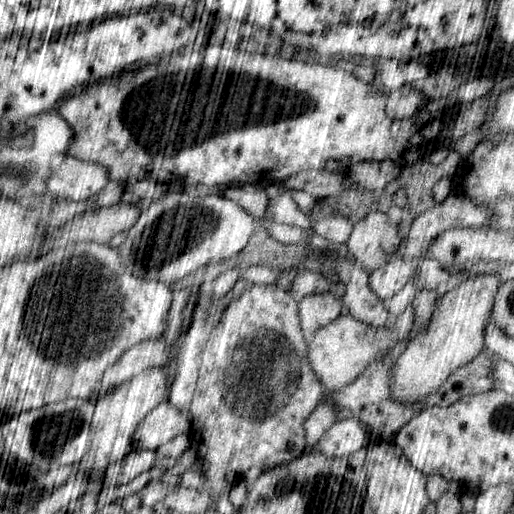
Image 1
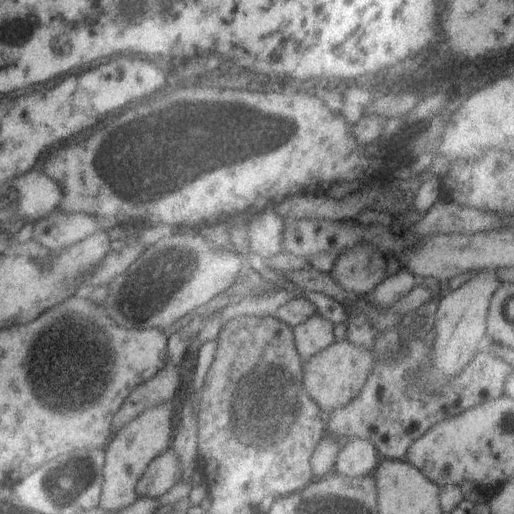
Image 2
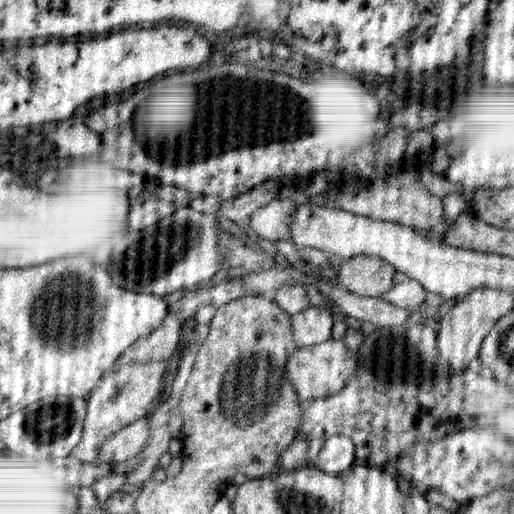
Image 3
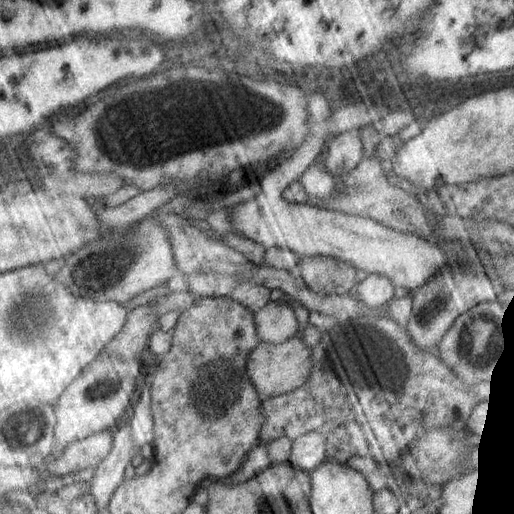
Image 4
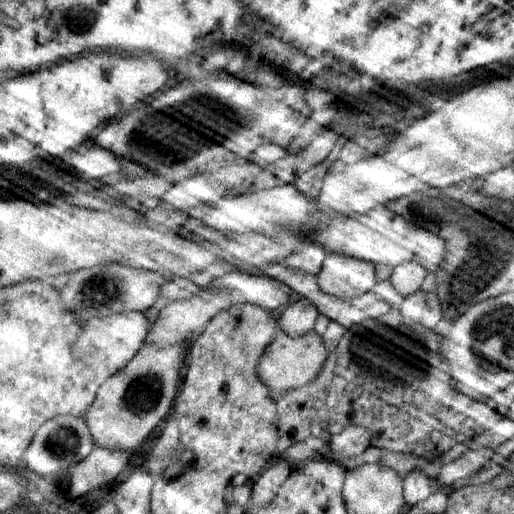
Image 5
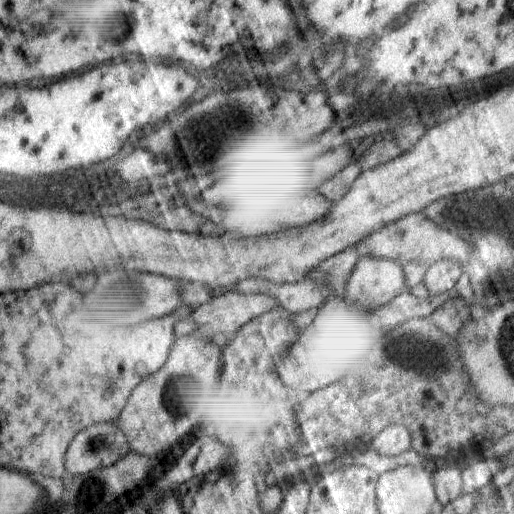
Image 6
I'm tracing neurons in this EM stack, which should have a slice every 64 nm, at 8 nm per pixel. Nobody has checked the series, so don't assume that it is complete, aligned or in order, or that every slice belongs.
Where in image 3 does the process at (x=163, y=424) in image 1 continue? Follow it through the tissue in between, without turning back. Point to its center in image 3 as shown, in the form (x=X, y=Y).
(x=126, y=444)

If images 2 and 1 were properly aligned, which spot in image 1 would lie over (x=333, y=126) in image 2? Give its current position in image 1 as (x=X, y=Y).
(x=360, y=104)

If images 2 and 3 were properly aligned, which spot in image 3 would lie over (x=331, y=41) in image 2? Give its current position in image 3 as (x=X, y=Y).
(x=382, y=41)

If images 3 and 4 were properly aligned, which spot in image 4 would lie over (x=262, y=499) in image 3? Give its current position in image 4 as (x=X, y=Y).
(x=233, y=499)

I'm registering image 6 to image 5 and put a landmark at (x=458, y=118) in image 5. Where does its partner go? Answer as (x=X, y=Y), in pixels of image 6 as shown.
(x=487, y=119)

